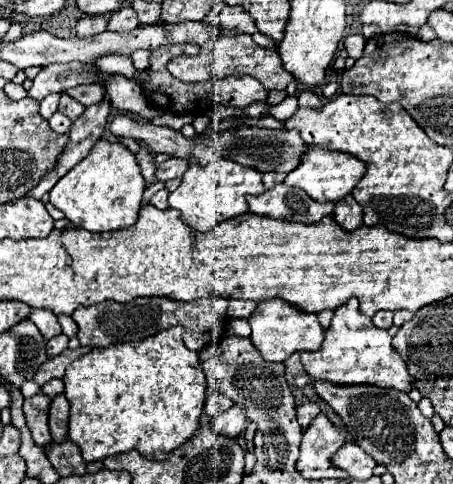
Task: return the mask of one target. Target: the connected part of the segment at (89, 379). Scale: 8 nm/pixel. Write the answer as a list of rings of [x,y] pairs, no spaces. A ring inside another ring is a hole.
[[[176,325],[142,341],[96,347],[66,367],[64,395],[70,403],[68,439],[80,447],[84,461],[100,461],[132,449],[140,451],[146,459],[164,461],[172,449],[192,437],[198,427],[208,385],[198,353],[186,349],[182,333],[184,327]]]

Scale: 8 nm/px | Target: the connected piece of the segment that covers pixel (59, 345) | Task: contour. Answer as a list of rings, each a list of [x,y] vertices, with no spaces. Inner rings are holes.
[[[64,333],[48,339],[48,343],[46,343],[48,355],[60,355],[64,349],[68,349],[68,337]]]

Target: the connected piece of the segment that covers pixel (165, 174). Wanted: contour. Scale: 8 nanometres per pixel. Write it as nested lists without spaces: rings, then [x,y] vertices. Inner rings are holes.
[[[170,157],[168,161],[164,161],[162,165],[156,167],[156,181],[168,181],[168,179],[174,179],[174,177],[182,177],[186,169],[188,169],[186,159]]]

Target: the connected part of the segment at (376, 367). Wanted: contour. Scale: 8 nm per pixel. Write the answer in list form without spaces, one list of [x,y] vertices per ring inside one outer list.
[[[350,297],[334,311],[322,347],[312,353],[302,351],[302,365],[312,379],[332,381],[336,385],[370,383],[380,387],[392,387],[398,391],[412,389],[412,377],[400,353],[392,347],[392,337],[384,329],[378,329],[370,317],[360,313],[356,297]]]

